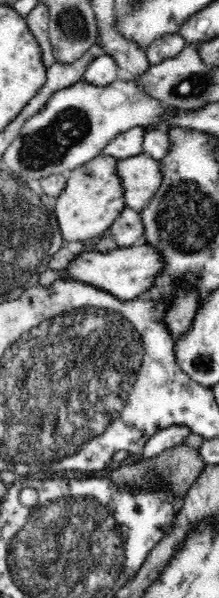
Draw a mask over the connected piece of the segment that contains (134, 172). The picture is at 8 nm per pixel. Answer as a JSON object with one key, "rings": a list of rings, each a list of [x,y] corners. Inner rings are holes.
{"rings":[[[146,153],[118,160],[117,173],[125,187],[127,206],[139,213],[155,197],[163,181],[160,163]]]}

